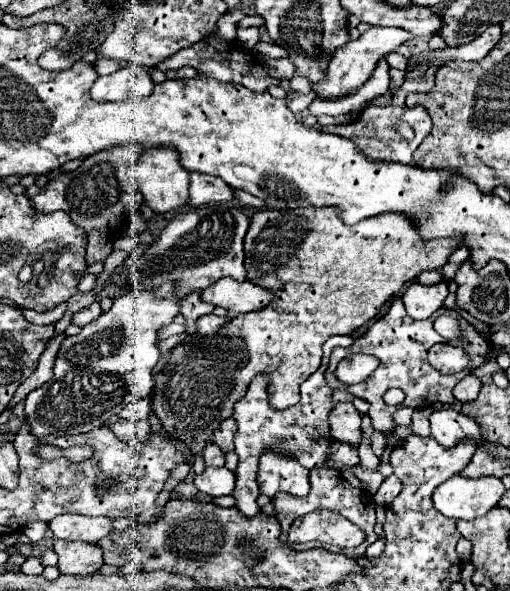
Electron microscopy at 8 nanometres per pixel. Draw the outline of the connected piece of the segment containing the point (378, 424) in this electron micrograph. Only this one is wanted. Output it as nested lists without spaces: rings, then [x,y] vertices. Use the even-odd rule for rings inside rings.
[[[397,298],[389,312],[377,320],[363,336],[355,338],[353,346],[351,348],[335,348],[333,354],[331,354],[331,362],[329,362],[329,368],[325,370],[325,380],[331,388],[345,388],[337,378],[335,378],[335,368],[337,364],[351,356],[351,354],[369,354],[369,356],[375,356],[379,360],[379,366],[377,370],[371,372],[371,376],[359,384],[353,384],[353,386],[347,386],[347,390],[353,394],[353,396],[359,396],[363,400],[367,400],[371,404],[371,424],[373,424],[373,430],[377,430],[379,434],[387,434],[387,432],[393,432],[395,428],[395,422],[393,422],[393,414],[397,412],[399,406],[387,406],[383,402],[383,394],[389,390],[389,388],[401,388],[407,398],[403,402],[403,406],[407,408],[427,408],[427,406],[433,406],[435,402],[443,402],[443,404],[453,404],[455,398],[453,398],[453,388],[455,384],[463,378],[463,374],[451,374],[451,376],[445,376],[441,372],[437,372],[429,362],[427,362],[427,350],[437,344],[437,342],[445,342],[445,344],[451,344],[451,346],[459,346],[467,352],[467,356],[471,358],[469,362],[469,370],[481,366],[485,362],[485,354],[489,352],[489,342],[487,338],[479,336],[475,332],[475,328],[471,324],[467,324],[465,320],[461,320],[461,332],[463,332],[463,340],[445,340],[443,336],[439,336],[435,330],[433,330],[433,322],[435,318],[427,318],[427,320],[411,320],[403,308],[403,302],[401,298]]]

